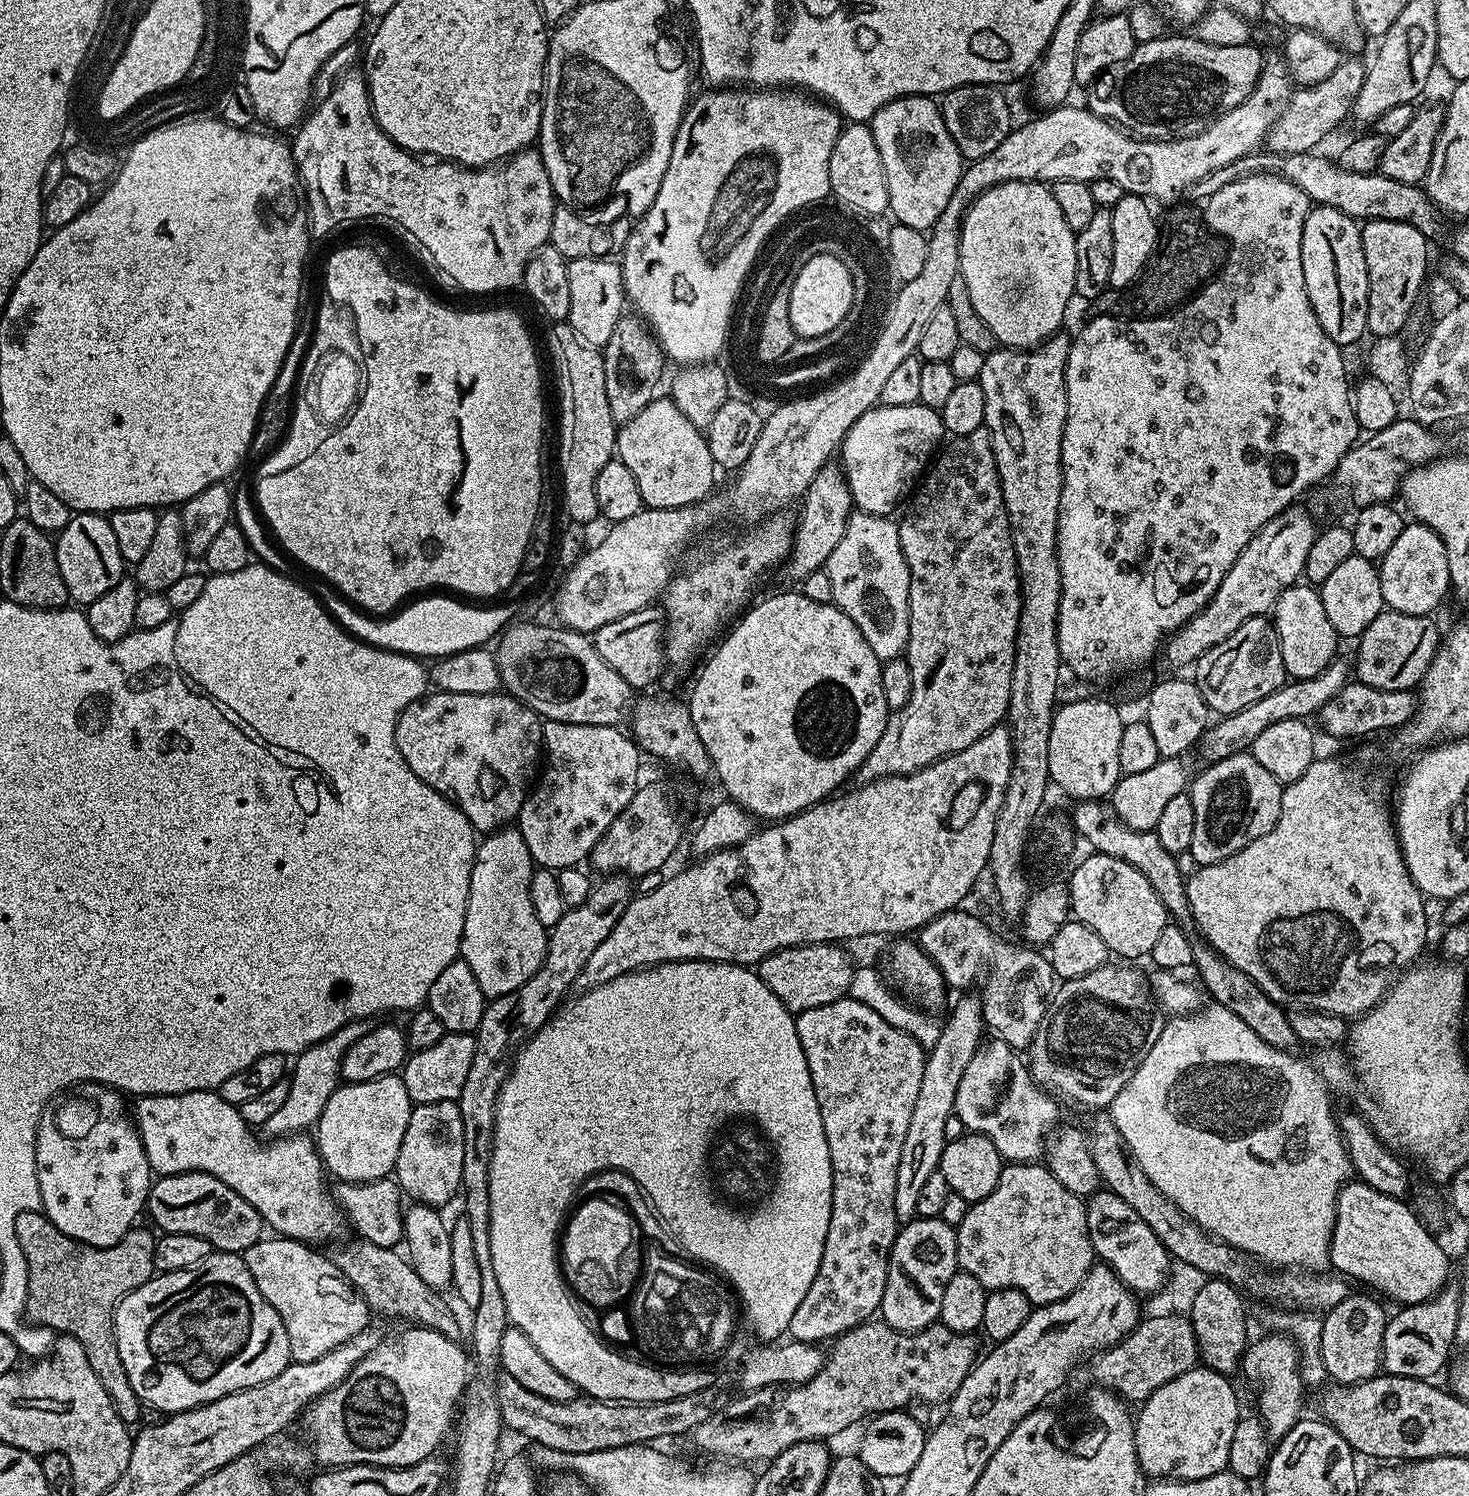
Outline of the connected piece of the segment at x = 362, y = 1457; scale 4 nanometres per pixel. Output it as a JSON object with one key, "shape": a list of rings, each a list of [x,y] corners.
{"shape":[[[408,1326],[405,1329],[389,1340],[381,1339],[373,1352],[353,1366],[346,1379],[304,1409],[302,1421],[312,1439],[312,1452],[318,1463],[332,1468],[346,1468],[350,1464],[369,1464],[375,1468],[414,1466],[429,1459],[443,1442],[448,1427],[451,1424],[453,1427],[452,1407],[455,1409],[461,1403],[470,1377],[469,1353],[464,1353],[453,1337],[433,1328]]]}

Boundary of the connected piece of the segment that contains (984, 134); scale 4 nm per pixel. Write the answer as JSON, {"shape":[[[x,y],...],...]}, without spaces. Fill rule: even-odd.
{"shape":[[[964,84],[943,93],[940,113],[946,122],[946,130],[950,130],[950,138],[954,138],[965,161],[971,162],[990,154],[990,150],[997,148],[998,142],[1012,131],[1012,108],[1000,92],[1003,91],[994,84]]]}

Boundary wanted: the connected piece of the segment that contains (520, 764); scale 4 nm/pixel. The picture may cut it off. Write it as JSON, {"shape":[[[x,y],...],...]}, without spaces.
{"shape":[[[432,690],[402,710],[396,723],[396,745],[406,766],[410,766],[422,782],[441,792],[460,808],[477,833],[487,834],[511,825],[519,817],[542,756],[542,720],[522,701],[500,692],[450,694]]]}

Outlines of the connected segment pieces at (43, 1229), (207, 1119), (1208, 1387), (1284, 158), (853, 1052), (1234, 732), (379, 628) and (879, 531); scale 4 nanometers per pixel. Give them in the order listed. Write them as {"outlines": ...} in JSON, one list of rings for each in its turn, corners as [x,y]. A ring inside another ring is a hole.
{"outlines":[[[[43,1211],[23,1212],[18,1214],[18,1222],[14,1222],[30,1270],[30,1286],[24,1307],[27,1319],[82,1342],[82,1350],[86,1350],[86,1358],[90,1358],[90,1367],[94,1374],[98,1374],[98,1382],[102,1382],[106,1394],[110,1394],[118,1418],[129,1426],[141,1423],[142,1401],[138,1394],[134,1394],[126,1366],[122,1366],[112,1319],[116,1317],[116,1308],[122,1298],[138,1290],[138,1286],[154,1275],[152,1263],[157,1237],[140,1227],[133,1227],[114,1246],[99,1248],[62,1234]]],[[[216,1090],[179,1092],[173,1096],[142,1096],[135,1103],[134,1123],[140,1132],[146,1158],[157,1177],[176,1176],[179,1172],[205,1172],[217,1176],[226,1182],[226,1186],[230,1186],[230,1190],[234,1190],[234,1194],[242,1194],[242,1198],[258,1210],[261,1221],[276,1231],[273,1233],[289,1240],[302,1240],[309,1245],[320,1246],[323,1240],[338,1239],[344,1228],[346,1232],[346,1217],[330,1191],[330,1184],[328,1188],[329,1177],[311,1135],[293,1134],[265,1142],[259,1135],[256,1137],[252,1133],[255,1131],[240,1117],[239,1107],[226,1102]]],[[[1197,1366],[1178,1374],[1166,1386],[1158,1386],[1134,1416],[1136,1457],[1141,1473],[1148,1478],[1197,1480],[1225,1471],[1230,1458],[1230,1442],[1242,1409],[1227,1375]]],[[[1271,151],[1255,152],[1236,159],[1228,166],[1212,171],[1194,184],[1192,194],[1201,200],[1207,200],[1223,186],[1236,181],[1240,177],[1248,177],[1250,173],[1274,173],[1294,182],[1308,196],[1309,201],[1317,205],[1330,205],[1340,209],[1355,220],[1384,219],[1406,221],[1424,236],[1432,238],[1440,228],[1441,215],[1435,203],[1424,191],[1423,187],[1398,182],[1379,172],[1348,171],[1336,163],[1318,155],[1318,152],[1304,152],[1292,155],[1278,154]]],[[[851,998],[838,1002],[830,1002],[826,1006],[814,1006],[814,1010],[806,1010],[796,1016],[798,1042],[802,1042],[802,1054],[806,1054],[806,1066],[810,1066],[810,1082],[814,1082],[814,1094],[818,1098],[818,1110],[822,1110],[822,1126],[826,1126],[826,1146],[830,1146],[830,1162],[832,1163],[832,1205],[830,1206],[830,1230],[826,1230],[826,1246],[822,1250],[822,1262],[818,1266],[818,1274],[814,1274],[814,1282],[810,1290],[806,1290],[806,1298],[794,1310],[794,1318],[790,1318],[787,1335],[803,1344],[819,1345],[820,1340],[835,1341],[844,1333],[857,1328],[875,1317],[880,1311],[882,1294],[886,1286],[888,1273],[888,1254],[896,1241],[898,1221],[894,1214],[894,1178],[898,1178],[898,1162],[902,1158],[902,1142],[906,1138],[906,1130],[910,1126],[910,1114],[914,1114],[914,1102],[918,1102],[918,1089],[922,1087],[922,1074],[926,1050],[910,1034],[898,1030],[898,1026],[890,1026],[886,1018],[874,1014],[870,1006]]],[[[1343,658],[1334,659],[1330,662],[1330,666],[1326,666],[1326,670],[1322,670],[1322,674],[1305,680],[1285,682],[1278,690],[1274,690],[1274,694],[1266,694],[1266,698],[1258,698],[1258,702],[1237,712],[1229,712],[1223,718],[1217,719],[1220,721],[1217,724],[1215,721],[1200,737],[1198,752],[1205,756],[1205,761],[1211,762],[1239,752],[1249,751],[1254,738],[1258,738],[1258,734],[1262,734],[1262,730],[1266,730],[1266,726],[1274,726],[1274,722],[1315,717],[1320,708],[1326,706],[1326,702],[1330,702],[1330,698],[1337,696],[1349,682],[1349,661],[1347,664]]],[[[320,582],[317,585],[317,588],[314,588],[315,593],[328,610],[329,615],[341,628],[366,644],[417,658],[425,658],[424,656],[439,658],[474,647],[472,645],[472,624],[476,624],[474,605],[455,597],[444,594],[436,594],[440,596],[434,598],[424,596],[407,603],[387,618],[371,619],[367,613],[345,600],[330,584]]],[[[853,511],[846,522],[846,534],[834,546],[826,570],[834,589],[832,603],[862,630],[877,658],[883,662],[904,656],[910,634],[910,570],[902,554],[899,523],[888,516]]]]}

